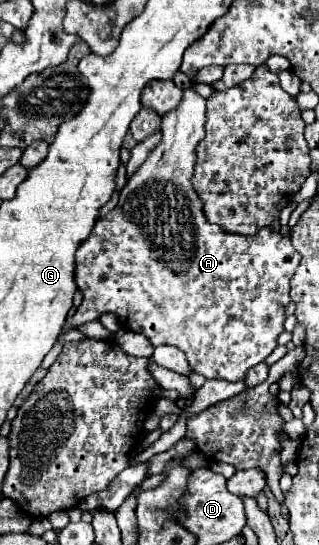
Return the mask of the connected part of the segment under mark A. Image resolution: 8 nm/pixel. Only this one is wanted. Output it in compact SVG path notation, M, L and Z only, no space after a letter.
M187 87L183 91L181 103L175 109L171 109L167 115L163 115L161 135L163 135L161 143L149 153L145 163L137 169L137 173L121 189L117 207L95 223L91 235L77 249L75 283L77 283L77 289L83 293L83 303L77 307L75 315L67 317L63 332L75 329L81 323L99 319L103 313L109 311L109 313L115 313L119 317L123 327L147 335L149 341L153 343L153 347L157 347L157 345L175 345L175 347L179 347L187 355L187 361L189 361L189 365L195 373L201 373L207 379L217 379L219 377L219 379L227 379L227 381L241 381L249 367L255 367L257 363L261 363L277 347L277 337L283 331L285 307L289 305L289 281L295 275L295 269L299 265L299 253L293 249L289 237L283 237L281 233L275 233L269 227L267 229L263 227L255 235L245 237L245 235L225 233L225 231L221 231L221 227L215 227L215 225L207 223L207 219L203 215L203 203L199 201L199 197L195 195L195 189L191 187L191 175L193 175L193 165L195 165L195 147L205 135L205 99L193 87Z

